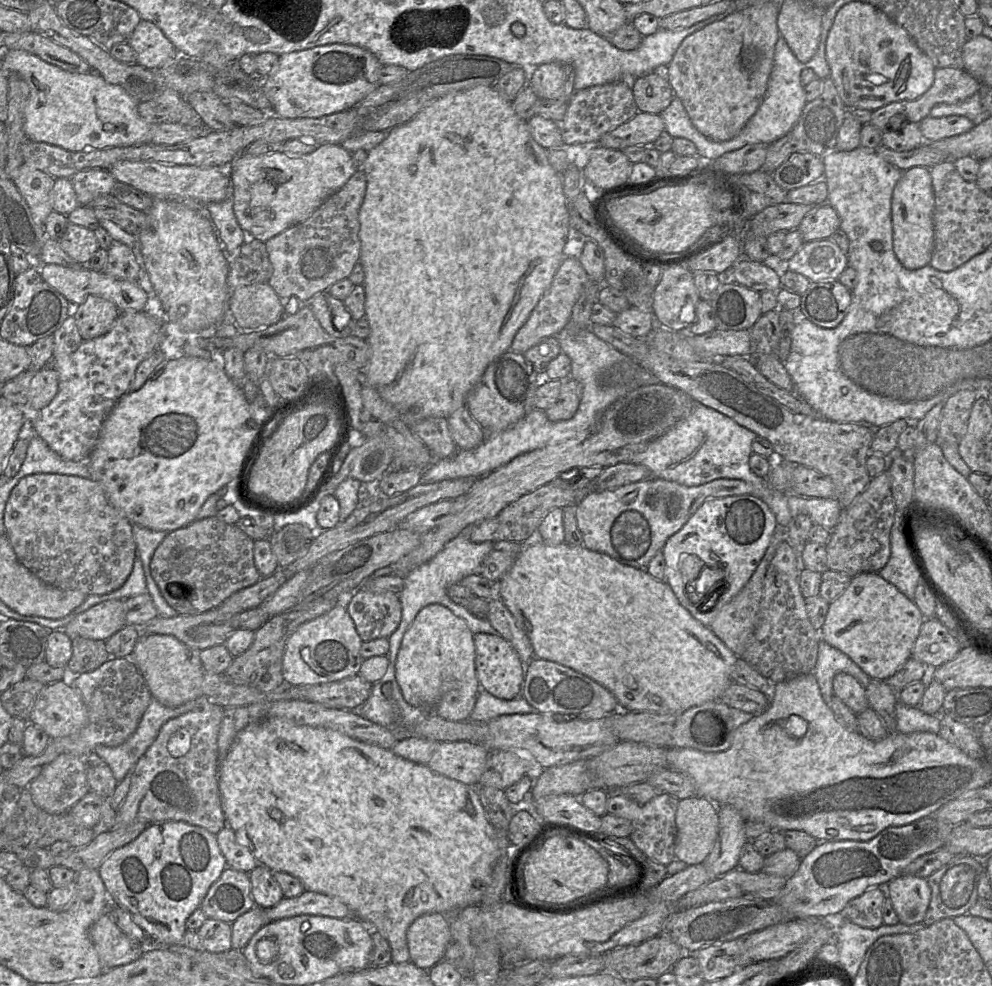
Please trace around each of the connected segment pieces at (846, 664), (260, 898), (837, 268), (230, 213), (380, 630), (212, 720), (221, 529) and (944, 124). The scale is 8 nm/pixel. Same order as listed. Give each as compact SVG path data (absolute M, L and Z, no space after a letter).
M821 640L818 645L818 657L812 671L820 688L823 700L829 706L834 696L833 679L838 673L852 675L864 687L871 678L846 654Z
M258 864L248 875L251 884L251 896L256 906L263 909L271 908L283 900L282 889L269 868Z
M830 239L806 241L786 263L789 270L802 274L810 282L835 281L848 266L847 255Z
M232 196L203 207L219 235L225 254L231 259L237 257L239 248L248 239L248 235L236 219Z
M359 588L349 595L345 606L363 642L388 638L401 620L401 604L393 593L374 593Z
M208 700L194 710L165 722L154 742L131 770L131 787L117 809L117 824L182 821L205 828L217 834L226 826L218 788L218 732L223 717L223 707Z
M215 516L195 520L166 535L153 554L151 575L165 601L179 615L202 614L220 606L235 592L259 581L262 576L254 564L253 546L254 540L235 524L227 524Z
M965 116L926 117L920 123L920 131L926 142L935 142L965 134L972 130L975 122Z

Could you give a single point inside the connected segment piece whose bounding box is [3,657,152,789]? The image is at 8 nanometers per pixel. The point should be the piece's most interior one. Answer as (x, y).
(115, 695)

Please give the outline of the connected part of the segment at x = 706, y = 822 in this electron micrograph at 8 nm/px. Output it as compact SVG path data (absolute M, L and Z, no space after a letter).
M699 796L679 800L675 823L675 858L688 866L703 863L719 832L717 806Z

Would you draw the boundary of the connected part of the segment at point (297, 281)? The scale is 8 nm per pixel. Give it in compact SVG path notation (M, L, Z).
M357 169L349 180L330 195L304 221L296 223L265 241L273 272L268 284L277 295L284 299L296 297L301 302L309 302L316 294L328 290L335 282L347 278L360 257L359 209L366 191L367 179L362 169Z

